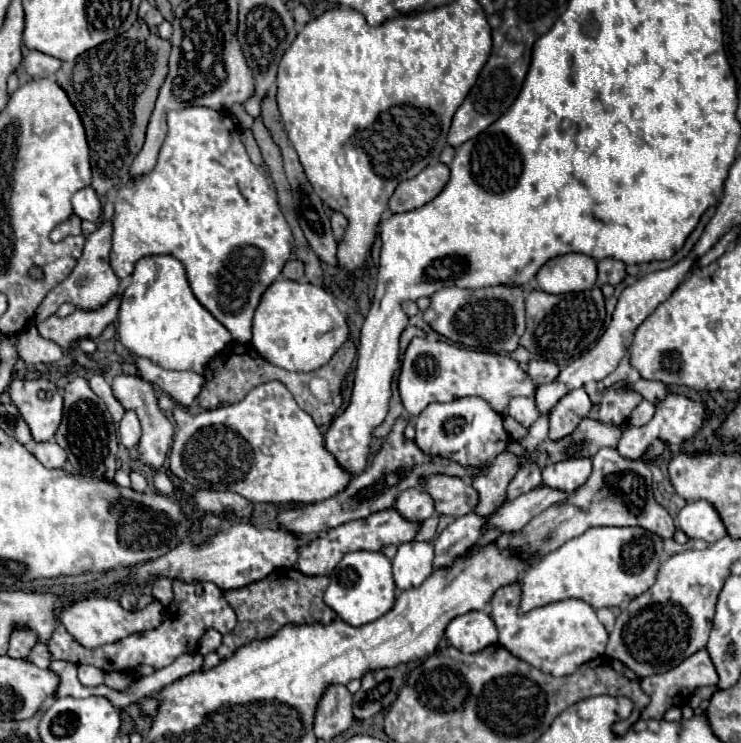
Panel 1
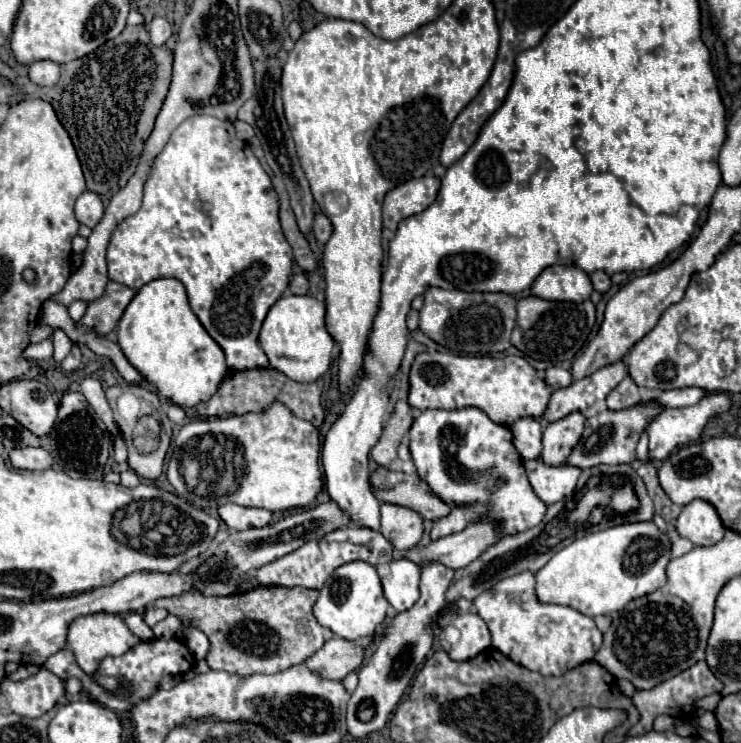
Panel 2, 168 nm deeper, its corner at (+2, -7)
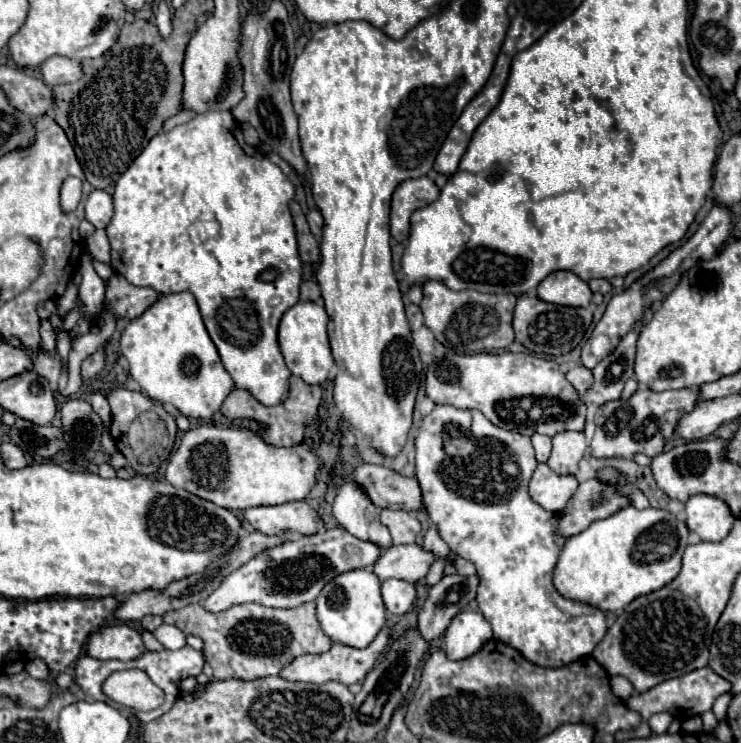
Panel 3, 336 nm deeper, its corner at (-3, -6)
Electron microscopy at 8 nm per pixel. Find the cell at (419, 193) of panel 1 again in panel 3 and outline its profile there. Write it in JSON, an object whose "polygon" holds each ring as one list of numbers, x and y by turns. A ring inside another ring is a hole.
{"polygon":[[428,177,408,179,398,185,392,195,392,213,390,213,390,233,398,243,404,243,410,235,410,215,432,203,440,195,436,183]]}

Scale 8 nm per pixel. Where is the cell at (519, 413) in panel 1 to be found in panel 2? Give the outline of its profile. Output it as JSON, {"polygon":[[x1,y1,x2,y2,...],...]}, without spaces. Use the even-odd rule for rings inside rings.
{"polygon":[[525,416,523,420,515,420,511,426,513,432,513,444,521,458,535,460,541,454,541,424,537,420,531,420,531,416]]}

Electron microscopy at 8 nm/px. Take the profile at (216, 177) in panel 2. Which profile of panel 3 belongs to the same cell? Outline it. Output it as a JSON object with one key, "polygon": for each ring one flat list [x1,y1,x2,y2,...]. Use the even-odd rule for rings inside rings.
{"polygon":[[204,111,204,113,198,113,192,121,176,125,172,131,158,133,146,145,146,149,132,161,128,171,124,171,124,175,120,175,120,179,116,181,116,191,114,191,114,217,112,217,110,225,106,227,110,245,112,245,112,263,110,263,112,269,118,271,120,275,124,275,132,285,152,287,154,291,158,291,162,295,168,295,170,291,172,293,190,291,198,301,204,325,222,357,226,371,232,375,234,385,238,389,252,393,264,407,282,403,288,397,288,379,292,375,284,363,284,357,282,357,282,351,278,345,278,323,280,323,282,315,300,301,300,283,302,283,302,263,298,257,294,223,292,223,292,215,288,209,288,203,292,197,294,197,294,185,290,183,290,179,284,177,284,173,280,171,278,165,274,165,256,147,252,147,244,141,240,125,234,121,230,111],[200,215,226,215,226,219,200,219]]}

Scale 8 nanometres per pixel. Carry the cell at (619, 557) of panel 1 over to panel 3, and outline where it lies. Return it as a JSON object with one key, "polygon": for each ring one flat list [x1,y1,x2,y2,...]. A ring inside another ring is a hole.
{"polygon":[[628,505,606,519,594,521,582,533,568,537,560,553,558,565,554,569,554,585,568,599,590,603,602,611,620,611,636,597,648,595,668,585,680,573,682,553,686,545,688,545,688,527,676,515,664,509,654,509,654,507,634,509]]}

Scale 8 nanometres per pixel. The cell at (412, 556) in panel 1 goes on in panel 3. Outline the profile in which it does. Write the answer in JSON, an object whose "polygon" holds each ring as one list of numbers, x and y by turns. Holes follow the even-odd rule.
{"polygon":[[388,579,382,583,382,599,388,613,404,615,416,599,416,589,412,583,400,579]]}

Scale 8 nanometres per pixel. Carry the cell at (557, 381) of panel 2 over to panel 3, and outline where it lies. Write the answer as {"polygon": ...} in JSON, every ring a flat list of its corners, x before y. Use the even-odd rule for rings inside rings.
{"polygon":[[584,365,570,369,570,371,566,373,566,377,568,377,568,381,576,387,576,391,578,391,578,393,588,391,588,387,592,387,592,379,594,379,592,371,590,371,590,369,586,369]]}

